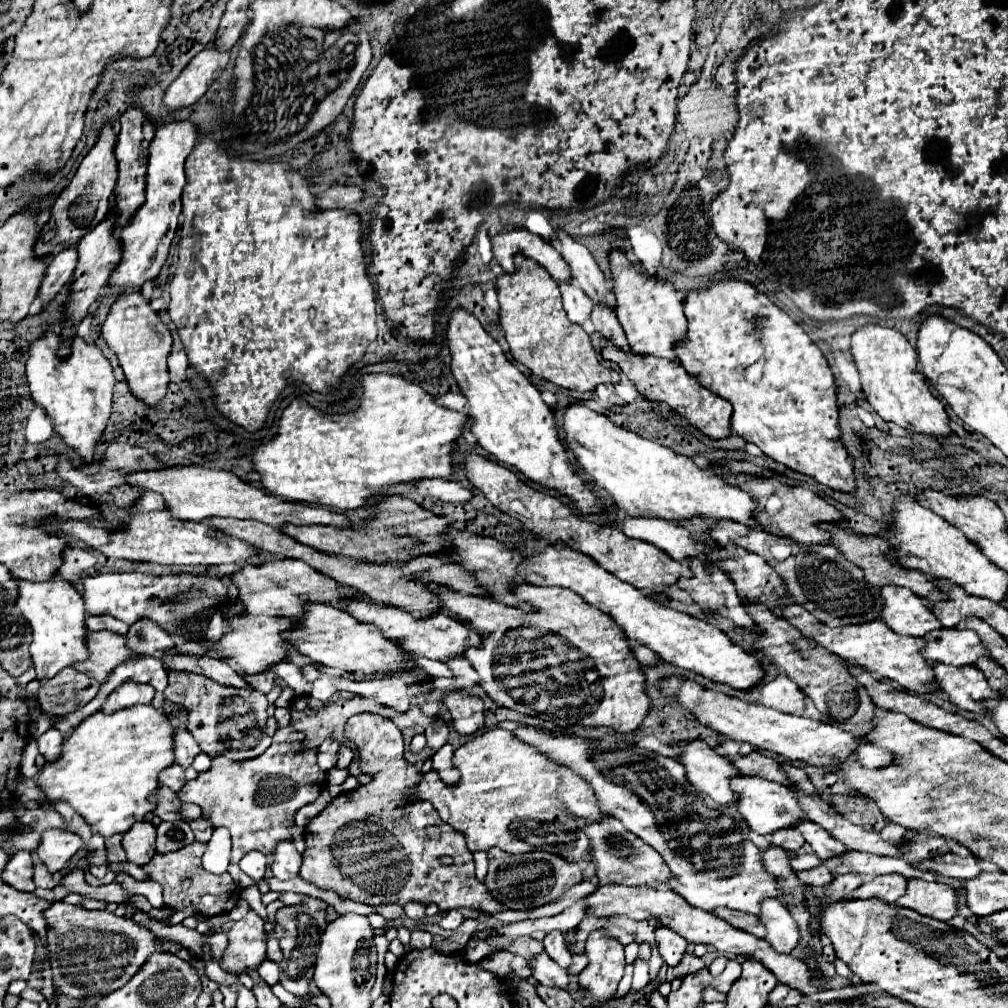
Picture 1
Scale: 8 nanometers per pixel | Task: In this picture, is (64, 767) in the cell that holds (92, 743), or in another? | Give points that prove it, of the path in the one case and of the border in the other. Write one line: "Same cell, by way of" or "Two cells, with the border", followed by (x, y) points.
Same cell, by way of (80, 759)

